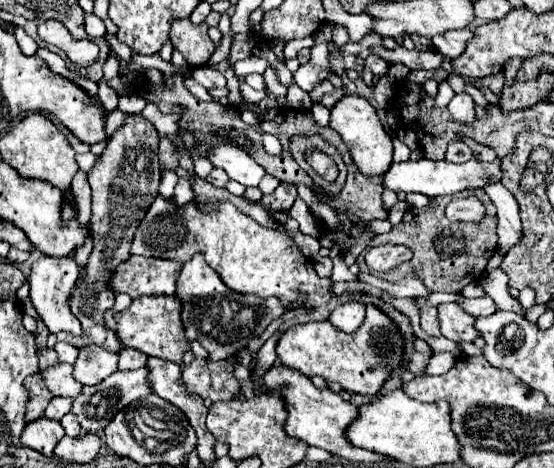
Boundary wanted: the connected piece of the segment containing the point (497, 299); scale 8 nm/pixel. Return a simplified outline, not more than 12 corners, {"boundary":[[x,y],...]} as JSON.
{"boundary":[[502,267],[480,279],[500,309],[526,315],[522,303],[508,293],[508,273]]}

